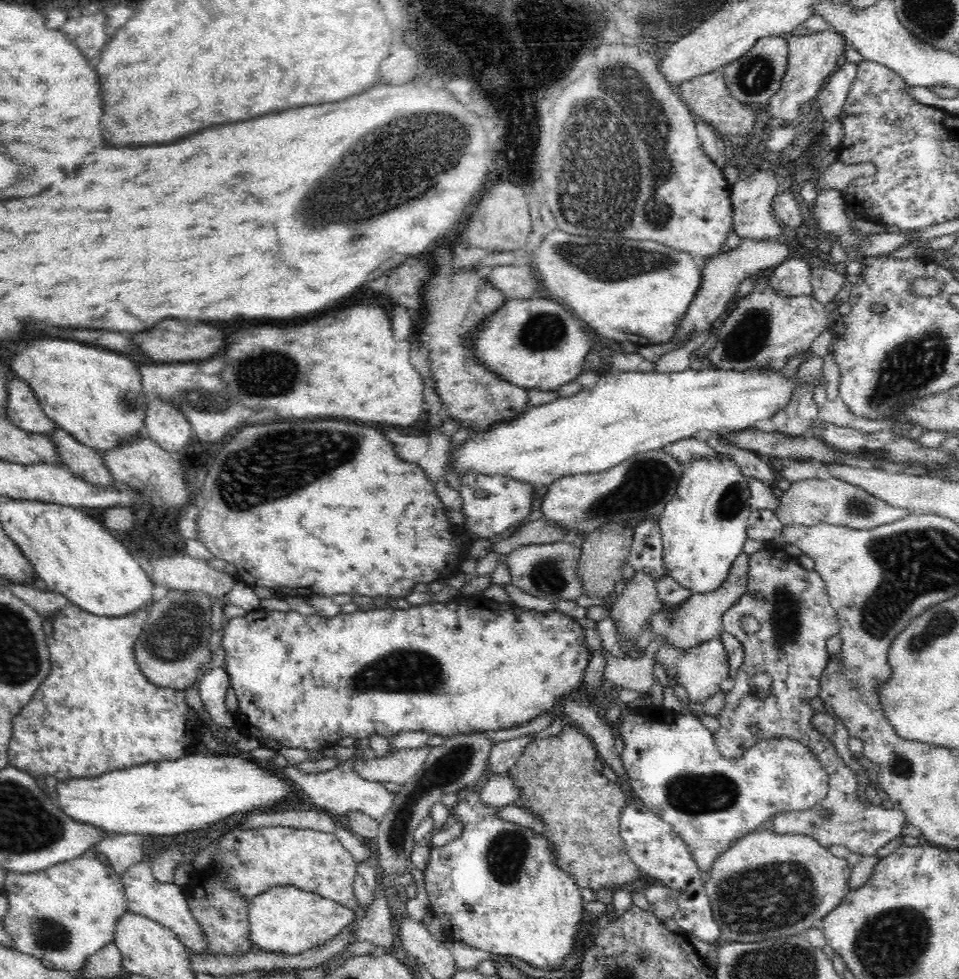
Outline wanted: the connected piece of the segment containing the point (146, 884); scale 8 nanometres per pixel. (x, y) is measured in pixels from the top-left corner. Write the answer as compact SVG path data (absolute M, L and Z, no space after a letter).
M144 861L137 862L122 873L122 885L127 899L127 910L135 914L148 916L148 919L158 922L178 935L178 939L188 948L190 954L210 954L208 943L201 931L200 925L194 919L188 907L184 888L171 882L158 881L152 873L152 865Z

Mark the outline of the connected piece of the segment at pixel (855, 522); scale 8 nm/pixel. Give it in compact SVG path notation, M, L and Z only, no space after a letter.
M832 477L827 480L814 478L792 484L782 495L775 513L785 527L788 524L814 526L826 523L853 529L869 529L903 519L912 513L912 510L896 508L873 494L868 494L859 486Z

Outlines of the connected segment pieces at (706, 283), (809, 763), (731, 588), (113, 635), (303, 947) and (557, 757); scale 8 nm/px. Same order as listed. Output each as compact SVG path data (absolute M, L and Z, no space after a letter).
M746 238L746 240L740 240L736 249L718 254L711 258L710 262L703 263L702 278L698 290L690 301L688 310L679 322L672 339L678 340L686 334L698 336L700 332L704 332L726 311L728 304L736 294L738 286L745 278L782 264L788 255L789 248L778 238L776 240L748 240Z
M662 706L636 709L623 713L618 721L618 734L624 747L621 753L629 784L650 811L673 826L674 832L688 845L689 853L702 874L707 877L716 857L732 841L754 832L766 820L784 811L806 811L820 804L828 790L828 773L822 763L799 740L772 738L750 746L742 758L724 758L710 732L692 713L674 713Z
M740 553L732 563L728 576L716 590L707 593L694 593L690 598L673 607L668 607L664 603L658 612L652 613L647 618L647 622L650 630L654 633L654 640L663 640L658 642L659 646L669 644L669 646L675 646L684 652L688 652L702 642L720 637L723 632L724 612L747 592L748 565L749 555Z
M74 603L56 611L56 620L52 622L53 633L47 638L47 647L50 655L50 674L40 684L39 688L32 695L32 698L20 709L20 712L13 718L13 734L8 744L9 764L31 774L33 777L52 775L58 781L65 781L67 778L97 777L107 772L122 770L151 762L173 761L186 756L194 755L199 741L202 740L200 730L204 725L199 718L188 719L188 705L184 699L184 691L170 687L160 687L150 683L137 665L134 645L142 632L144 622L148 618L150 607L144 607L139 611L122 616L98 616L94 615Z
M274 886L249 900L250 939L253 947L288 956L296 956L334 939L346 926L354 925L355 917L354 910L296 886Z
M567 718L565 719L565 724L560 734L555 736L548 736L543 739L533 739L530 744L527 744L524 748L524 752L522 752L522 756L520 756L520 760L514 764L508 770L510 773L510 777L516 781L516 785L518 785L518 789L520 789L520 796L518 796L518 802L516 802L517 806L525 806L529 808L531 812L539 816L541 819L543 826L539 828L540 831L545 830L542 835L550 841L550 845L552 845L552 849L554 849L554 855L556 855L556 863L558 863L558 867L562 869L562 871L568 871L568 873L572 873L572 875L576 878L577 884L579 888L588 888L592 889L595 892L602 888L608 887L616 887L622 888L624 885L632 882L632 880L637 880L641 875L641 871L638 866L634 864L634 861L628 856L627 850L625 849L624 841L620 836L620 825L619 825L619 816L625 807L626 793L621 789L620 785L612 782L604 775L601 774L595 767L595 762L598 760L598 751L596 750L595 744L592 743L592 739L586 735L576 724L570 722Z

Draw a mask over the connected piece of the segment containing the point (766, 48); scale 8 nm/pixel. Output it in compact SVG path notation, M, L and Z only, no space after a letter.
M764 36L760 38L748 55L723 68L724 82L732 98L758 107L779 91L781 80L788 66L788 39L785 36Z

